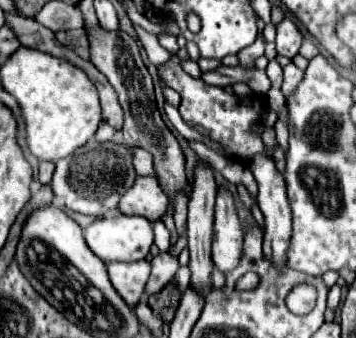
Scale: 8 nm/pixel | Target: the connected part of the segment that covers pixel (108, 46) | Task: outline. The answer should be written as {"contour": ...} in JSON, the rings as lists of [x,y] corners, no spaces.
{"contour":[[[95,25],[91,29],[85,27],[87,39],[89,39],[89,53],[91,63],[109,79],[113,89],[117,91],[117,97],[121,101],[121,107],[125,111],[125,125],[121,129],[123,141],[127,145],[137,145],[153,155],[153,165],[157,169],[157,179],[163,187],[163,191],[169,195],[181,191],[187,187],[187,175],[185,175],[185,157],[181,153],[181,147],[173,133],[167,129],[167,125],[161,119],[161,113],[155,105],[155,93],[153,93],[153,81],[147,71],[147,67],[141,61],[139,47],[135,39],[123,31],[107,31],[101,25]]]}

